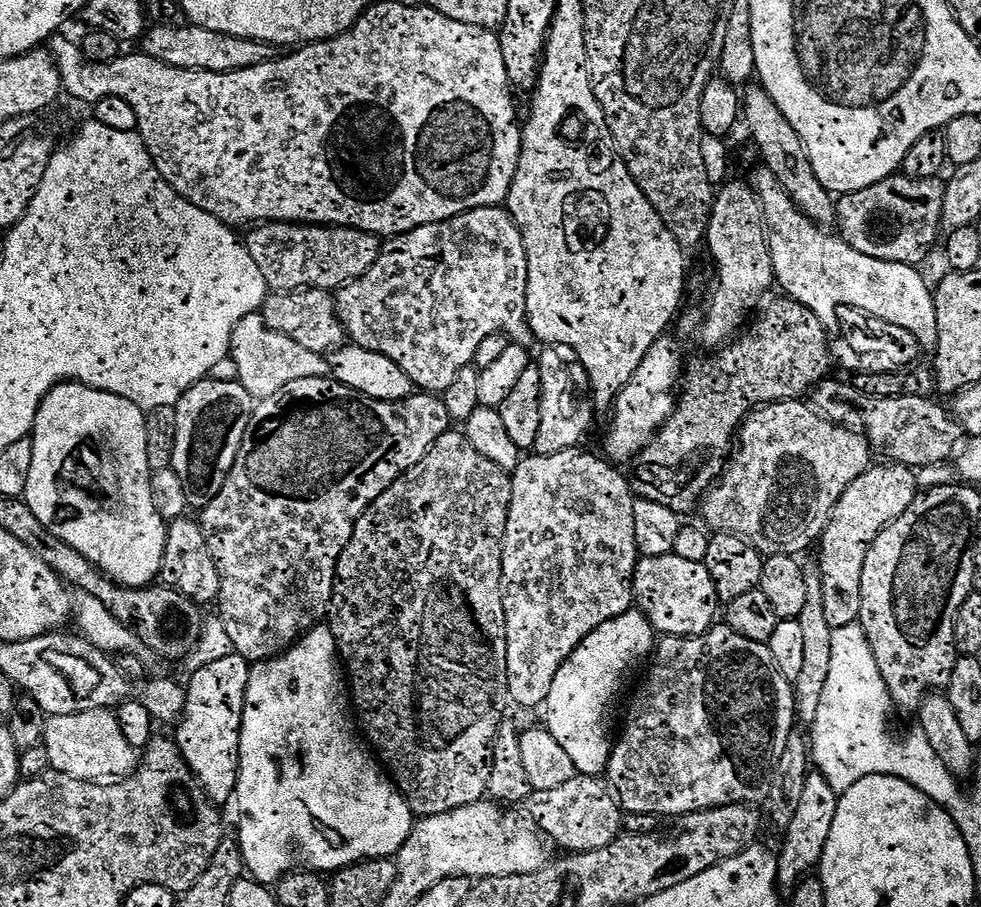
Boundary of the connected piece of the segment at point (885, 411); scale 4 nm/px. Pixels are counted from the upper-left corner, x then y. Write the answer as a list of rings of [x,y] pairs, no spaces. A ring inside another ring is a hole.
[[[832,379],[821,380],[811,393],[811,403],[815,411],[834,424],[859,430],[873,453],[880,455],[881,452],[885,461],[919,470],[928,465],[943,465],[953,459],[961,443],[962,429],[960,424],[948,412],[944,413],[934,401],[927,400],[924,396],[912,396],[913,394],[872,399],[857,395],[855,389],[847,383],[839,384]]]

